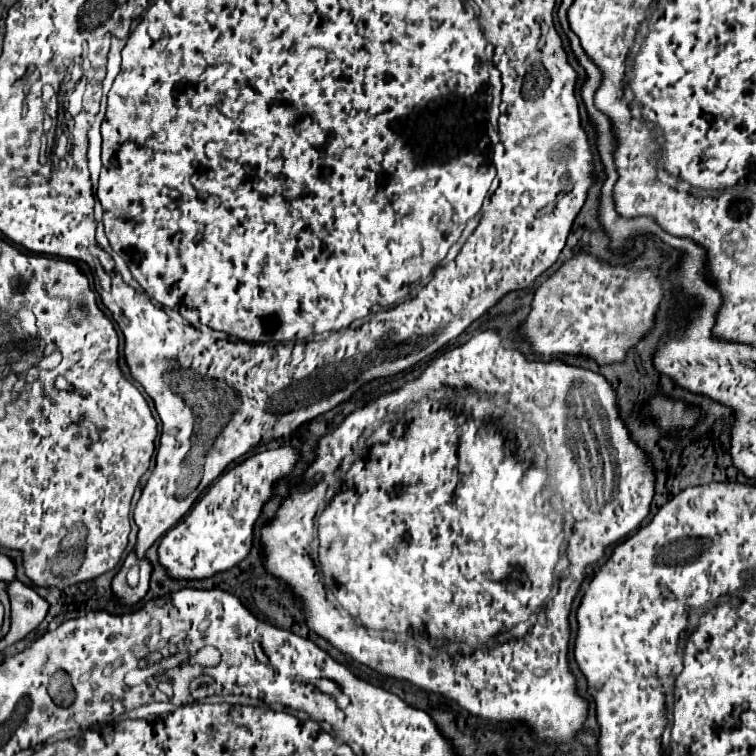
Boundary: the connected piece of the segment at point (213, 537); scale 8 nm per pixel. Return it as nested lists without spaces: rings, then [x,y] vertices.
[[[294,446],[256,452],[226,474],[222,474],[208,492],[196,502],[190,516],[184,516],[158,546],[158,562],[172,580],[206,580],[218,572],[240,564],[254,542],[254,524],[264,504],[274,494],[274,484],[288,478],[298,464],[300,454]]]

